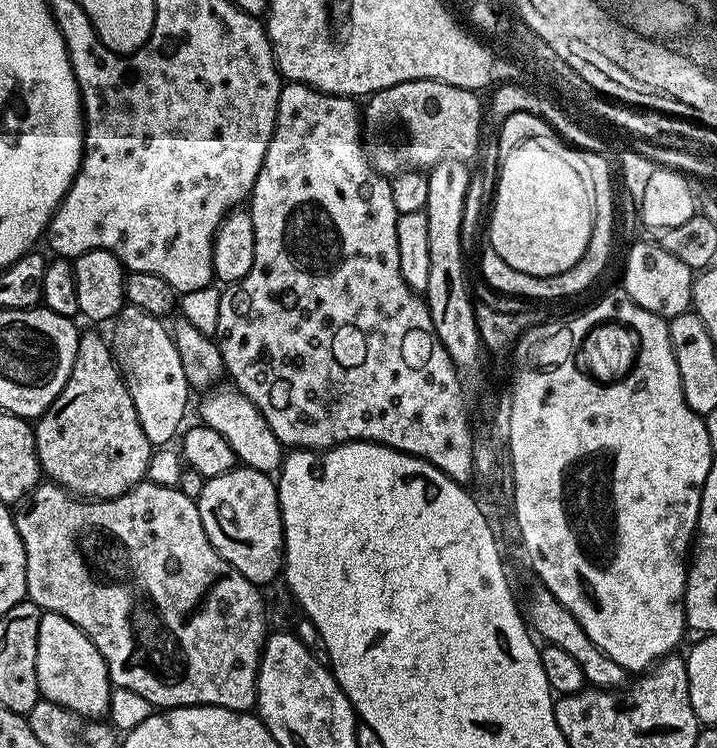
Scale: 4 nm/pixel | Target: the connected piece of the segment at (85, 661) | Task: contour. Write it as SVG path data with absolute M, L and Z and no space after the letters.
M44 612L38 622L38 658L36 673L40 695L79 716L100 718L107 713L113 683L108 679L108 667L98 654L94 642L74 622L62 614Z

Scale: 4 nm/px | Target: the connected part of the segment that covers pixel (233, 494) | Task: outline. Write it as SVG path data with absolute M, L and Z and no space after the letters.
M237 466L226 474L218 474L214 478L205 480L199 496L195 497L198 514L202 518L202 526L218 554L238 574L242 574L251 584L265 586L272 579L281 575L284 566L284 527L282 514L278 502L276 480L269 473L259 472L253 468Z

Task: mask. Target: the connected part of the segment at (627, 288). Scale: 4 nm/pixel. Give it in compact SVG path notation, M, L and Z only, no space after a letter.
M641 242L636 244L628 252L624 260L624 288L623 291L642 310L653 312L656 316L671 318L689 311L692 305L692 284L694 279L693 269L686 266L686 262L678 262L674 254L666 254L666 250L659 248L657 244Z

